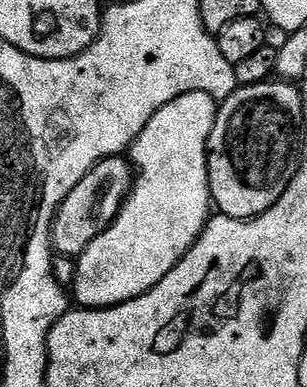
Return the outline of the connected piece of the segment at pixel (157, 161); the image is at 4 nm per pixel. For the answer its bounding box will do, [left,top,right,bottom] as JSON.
[74,90,218,308]

